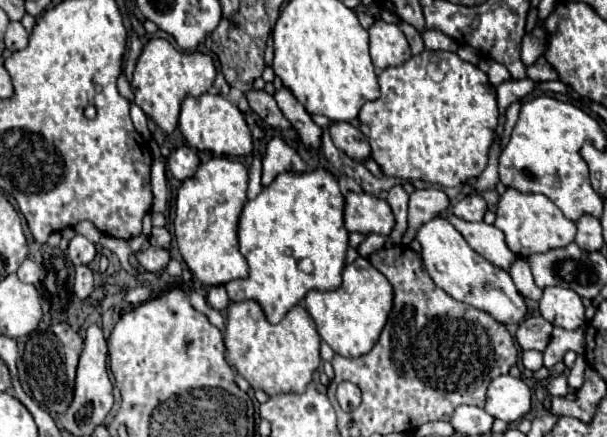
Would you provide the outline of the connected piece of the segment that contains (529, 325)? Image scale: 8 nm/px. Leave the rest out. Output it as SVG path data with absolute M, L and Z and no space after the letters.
M541 316L525 318L517 328L517 340L523 350L539 350L543 352L551 340L553 324Z

